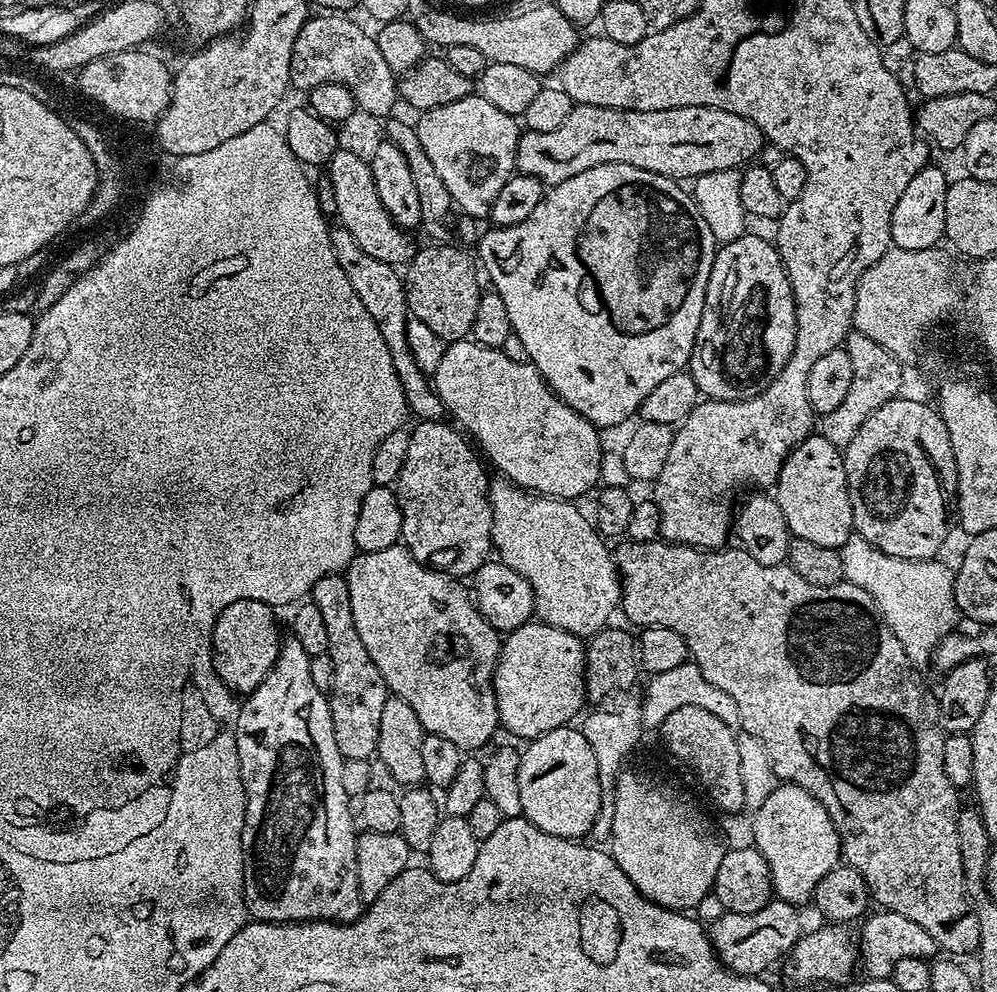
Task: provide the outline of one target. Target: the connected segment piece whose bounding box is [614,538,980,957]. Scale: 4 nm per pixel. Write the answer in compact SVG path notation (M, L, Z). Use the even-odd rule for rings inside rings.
M663 538L650 542L634 542L628 540L614 552L616 571L620 574L620 608L628 620L639 626L665 628L682 634L688 647L691 663L702 670L706 682L718 686L718 690L726 690L730 698L734 698L734 706L738 706L735 719L743 731L758 738L766 750L772 763L772 774L777 781L802 786L822 806L826 806L826 814L834 822L836 832L840 835L842 860L847 867L858 870L868 887L868 895L876 900L881 909L902 914L913 922L918 922L926 933L934 938L934 942L945 953L964 956L967 952L975 953L980 946L978 938L978 918L974 914L968 900L966 882L963 876L962 850L958 842L958 826L956 813L962 808L958 789L946 778L946 770L942 770L942 742L946 735L940 726L938 702L935 691L924 685L917 669L906 658L906 650L902 650L902 642L894 638L894 634L884 625L884 619L876 608L874 598L866 594L858 586L841 582L834 586L813 586L806 578L799 576L787 563L778 566L762 566L762 562L754 562L750 554L739 546L725 546L715 550L692 548L689 544L670 544Z

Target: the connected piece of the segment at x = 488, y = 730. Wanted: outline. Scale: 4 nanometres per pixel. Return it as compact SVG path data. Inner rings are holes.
M400 544L390 546L386 550L360 552L353 556L351 564L346 569L346 579L350 594L350 614L354 614L354 630L358 630L358 638L362 638L362 646L366 646L366 654L370 654L370 658L374 658L374 666L378 666L378 674L382 674L384 685L388 687L389 693L402 698L402 702L407 702L414 709L414 714L418 714L418 722L422 722L425 733L450 738L450 742L454 742L454 746L458 746L462 750L482 747L495 732L498 732L500 723L496 695L492 689L492 679L500 657L502 636L494 626L490 626L490 622L486 622L486 618L482 618L482 614L476 609L476 602L472 599L471 591L465 585L463 588L460 585L463 583L457 577L448 576L444 572L435 572L434 569L419 564L408 553L408 549Z

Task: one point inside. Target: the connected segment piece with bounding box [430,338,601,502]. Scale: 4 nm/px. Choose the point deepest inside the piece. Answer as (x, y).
(538, 442)

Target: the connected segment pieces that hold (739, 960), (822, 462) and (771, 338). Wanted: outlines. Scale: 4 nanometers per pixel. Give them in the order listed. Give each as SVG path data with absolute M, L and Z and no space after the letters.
M775 898L762 906L762 910L754 910L754 914L721 911L720 917L706 928L716 959L737 976L764 974L779 956L787 957L800 939L802 927L800 928L800 916L796 912L799 912L797 905Z
M813 434L793 448L776 479L774 495L795 539L840 549L854 535L844 454L826 438Z
M745 234L728 244L720 244L710 270L702 306L702 322L698 322L698 334L690 361L690 371L701 397L710 400L745 400L766 390L766 386L770 386L770 382L782 374L782 366L790 362L795 338L796 303L792 283L775 243L771 239L763 240L760 236Z

